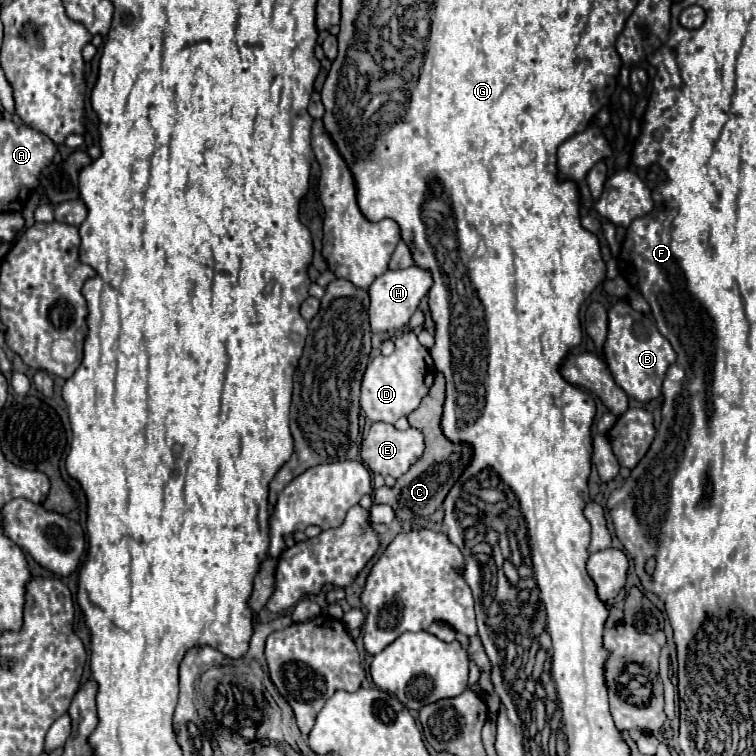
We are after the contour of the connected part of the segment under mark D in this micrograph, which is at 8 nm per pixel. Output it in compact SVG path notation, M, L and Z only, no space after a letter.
M410 331L396 339L396 349L392 355L374 357L362 377L360 389L360 409L372 421L382 423L396 423L402 415L410 415L428 393L434 381L434 363L428 353L418 341L418 337Z

